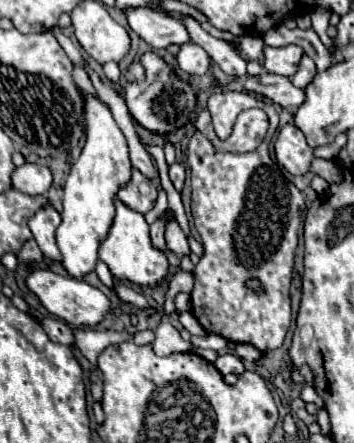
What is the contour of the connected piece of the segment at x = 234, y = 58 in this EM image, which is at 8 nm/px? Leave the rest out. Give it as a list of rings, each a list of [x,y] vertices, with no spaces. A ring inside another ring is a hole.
[[[182,18],[182,22],[188,24],[188,32],[192,32],[192,40],[208,52],[212,62],[218,64],[222,68],[222,72],[226,72],[228,76],[234,76],[234,78],[248,76],[246,74],[246,60],[242,56],[238,56],[228,42],[218,40],[218,38],[210,36],[208,32],[204,32],[194,18]]]

